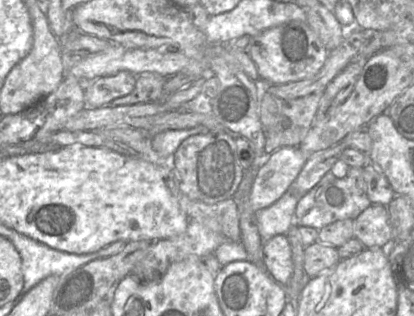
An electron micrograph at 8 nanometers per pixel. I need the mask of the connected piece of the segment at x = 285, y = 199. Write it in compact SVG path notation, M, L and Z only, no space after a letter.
M288 190L272 205L256 211L256 225L262 245L276 235L286 235L294 222L296 206L302 195Z

